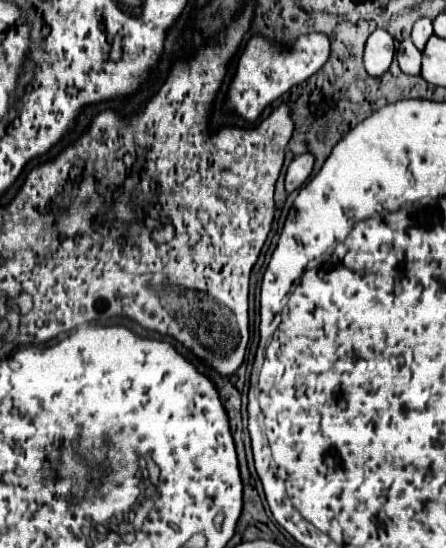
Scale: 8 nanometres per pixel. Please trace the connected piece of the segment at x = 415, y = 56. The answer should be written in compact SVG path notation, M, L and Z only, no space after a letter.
M405 39L397 51L399 67L407 75L419 75L421 73L421 51L413 45L411 39Z

